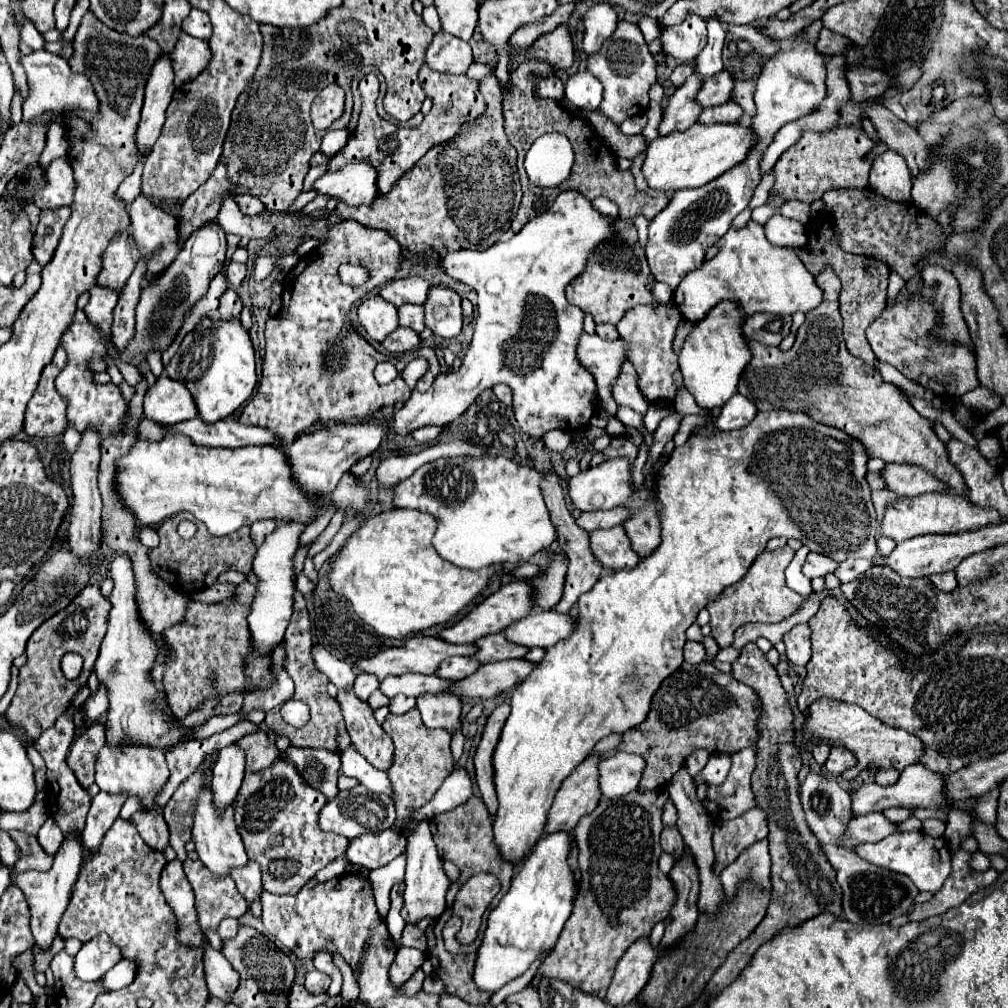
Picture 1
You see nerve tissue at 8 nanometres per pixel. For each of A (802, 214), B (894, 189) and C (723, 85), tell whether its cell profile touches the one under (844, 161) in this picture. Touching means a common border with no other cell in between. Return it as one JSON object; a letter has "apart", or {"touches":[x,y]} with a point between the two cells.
{"A":{"touches":[797,199]},"B":{"touches":[868,173]},"C":"apart"}

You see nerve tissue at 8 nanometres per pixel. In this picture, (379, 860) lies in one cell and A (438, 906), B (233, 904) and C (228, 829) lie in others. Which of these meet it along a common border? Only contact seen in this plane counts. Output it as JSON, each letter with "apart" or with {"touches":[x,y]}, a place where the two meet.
{"A":{"touches":[405,844]},"B":"apart","C":"apart"}

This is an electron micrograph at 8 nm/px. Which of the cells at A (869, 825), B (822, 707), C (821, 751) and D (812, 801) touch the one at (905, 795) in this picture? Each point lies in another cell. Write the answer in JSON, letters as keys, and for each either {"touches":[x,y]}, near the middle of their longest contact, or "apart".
{"A":{"touches":[869,812]},"B":{"touches":[909,765]},"C":"apart","D":{"touches":[851,805]}}

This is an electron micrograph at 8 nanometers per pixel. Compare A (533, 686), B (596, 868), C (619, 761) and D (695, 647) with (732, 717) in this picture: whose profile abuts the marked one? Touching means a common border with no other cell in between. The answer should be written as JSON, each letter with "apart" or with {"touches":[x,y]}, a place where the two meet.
{"A":{"touches":[652,698]},"B":{"touches":[651,789]},"C":{"touches":[640,757]},"D":{"touches":[692,664]}}

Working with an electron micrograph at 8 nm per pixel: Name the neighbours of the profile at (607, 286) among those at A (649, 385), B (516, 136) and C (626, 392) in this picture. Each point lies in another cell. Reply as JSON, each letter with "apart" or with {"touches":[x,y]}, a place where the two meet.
{"A":{"touches":[634,306]},"B":{"touches":[625,218]},"C":"apart"}

